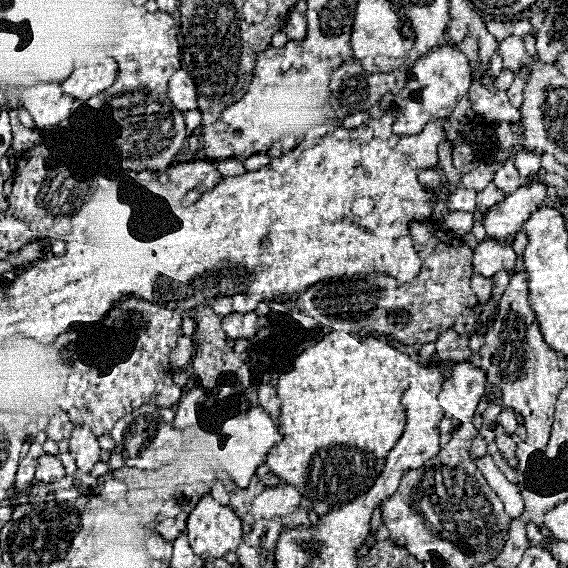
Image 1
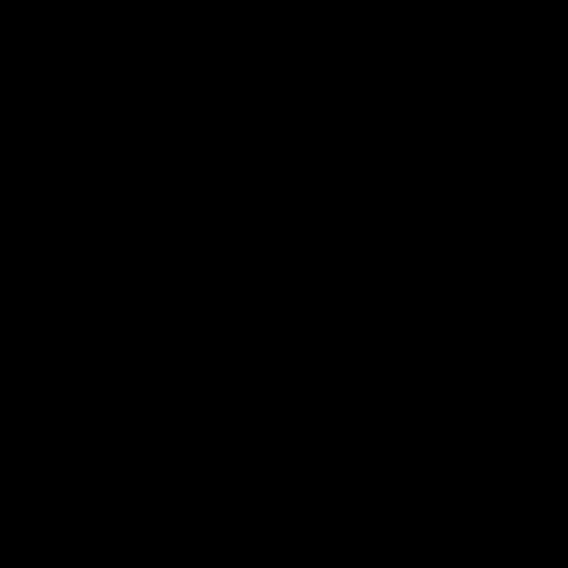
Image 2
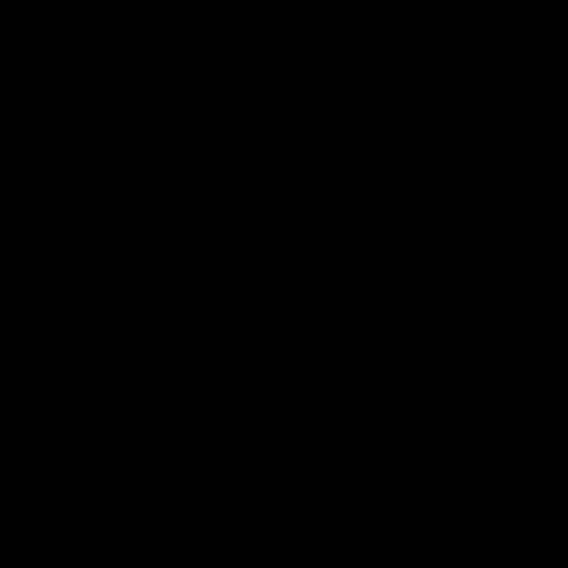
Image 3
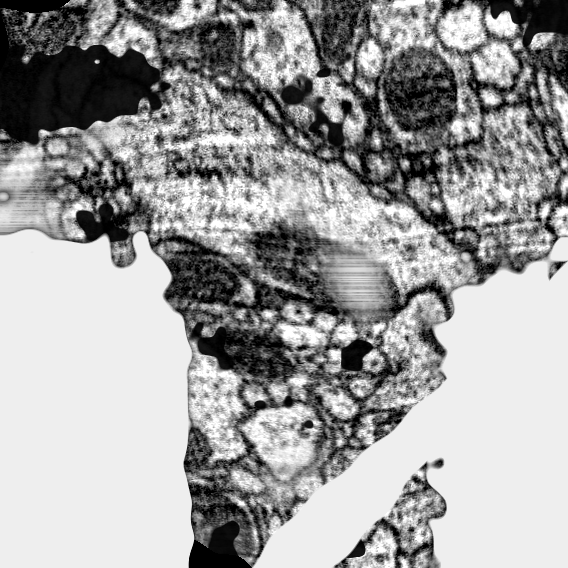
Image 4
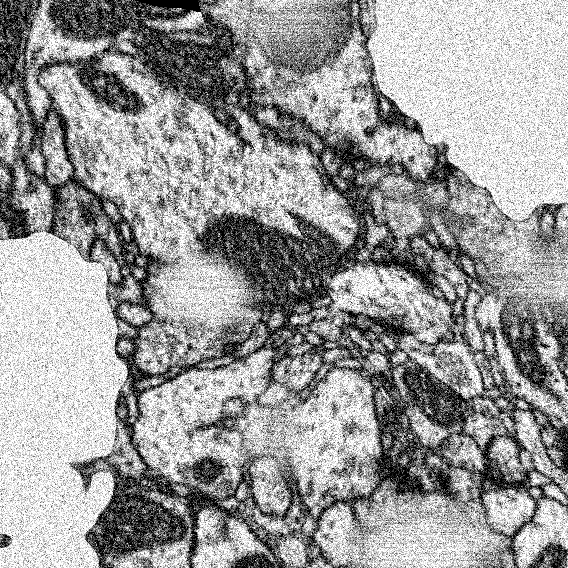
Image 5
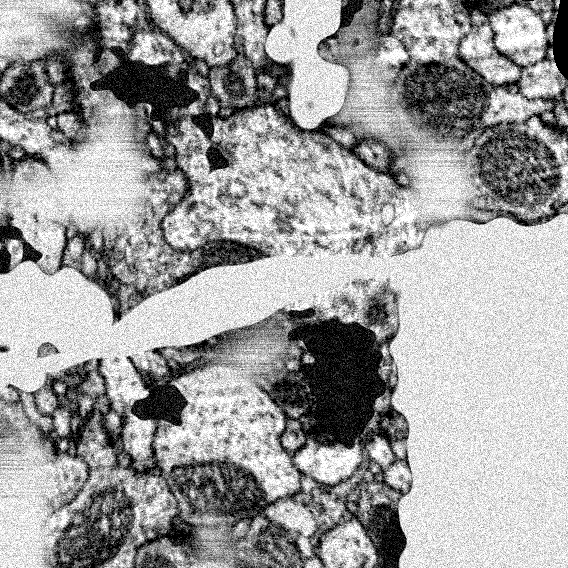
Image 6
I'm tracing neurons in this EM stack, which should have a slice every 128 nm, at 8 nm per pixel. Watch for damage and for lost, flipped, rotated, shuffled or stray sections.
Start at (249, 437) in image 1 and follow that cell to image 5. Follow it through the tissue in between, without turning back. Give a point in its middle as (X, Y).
(269, 488)

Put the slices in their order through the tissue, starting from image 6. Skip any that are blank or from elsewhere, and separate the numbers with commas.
6, 1, 4, 5

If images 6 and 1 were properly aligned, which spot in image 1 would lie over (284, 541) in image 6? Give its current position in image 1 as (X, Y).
(274, 527)

